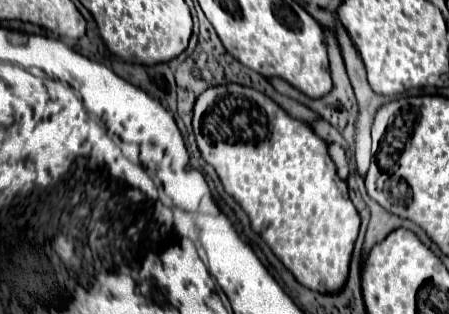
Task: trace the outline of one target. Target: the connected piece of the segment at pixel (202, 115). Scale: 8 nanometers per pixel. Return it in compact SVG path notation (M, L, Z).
M221 84L221 86L215 86L215 88L207 88L195 102L195 108L193 108L193 132L195 132L195 138L197 138L197 146L205 158L207 164L211 164L217 172L217 176L221 178L223 186L225 186L225 192L231 194L235 198L235 202L247 212L249 220L251 220L251 228L255 232L261 234L261 238L265 240L265 244L275 252L275 256L295 274L297 282L311 288L311 290L317 290L317 292L337 292L345 280L347 280L347 272L349 272L349 260L351 260L351 252L353 252L353 246L355 246L355 240L357 240L357 232L359 232L359 214L355 210L355 206L351 204L349 200L349 192L347 192L347 182L343 182L339 176L337 176L337 170L335 170L335 164L329 156L329 148L327 148L327 142L319 140L319 136L315 136L315 132L311 132L311 126L301 122L301 120L295 120L291 118L281 106L277 106L277 102L273 102L269 96L265 96L263 92L255 90L255 88L249 88L249 86L241 86L241 84Z

